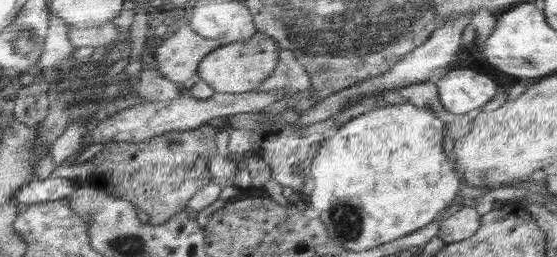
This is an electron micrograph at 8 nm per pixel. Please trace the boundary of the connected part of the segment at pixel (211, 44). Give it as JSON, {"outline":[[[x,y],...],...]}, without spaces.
{"outline":[[[185,25],[171,37],[159,41],[153,51],[155,70],[163,79],[182,86],[184,81],[197,74],[202,59],[220,45],[219,41],[205,39],[190,25]]]}

